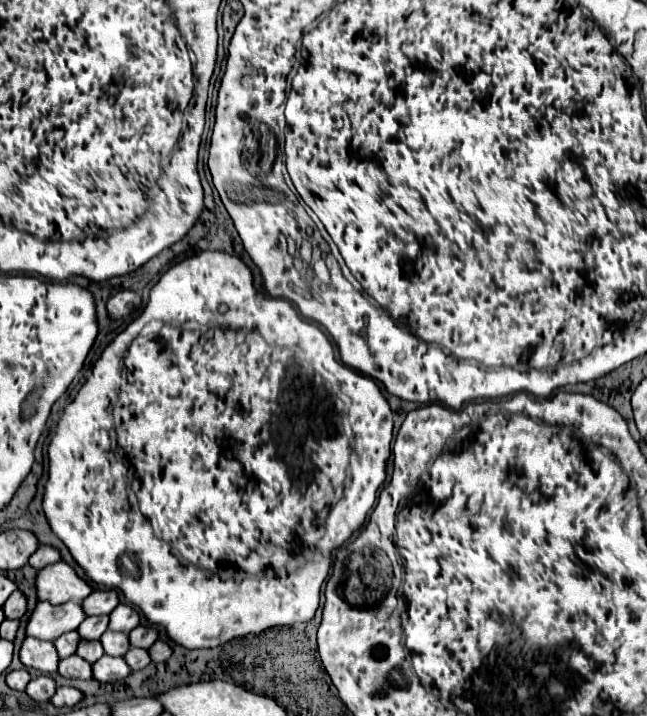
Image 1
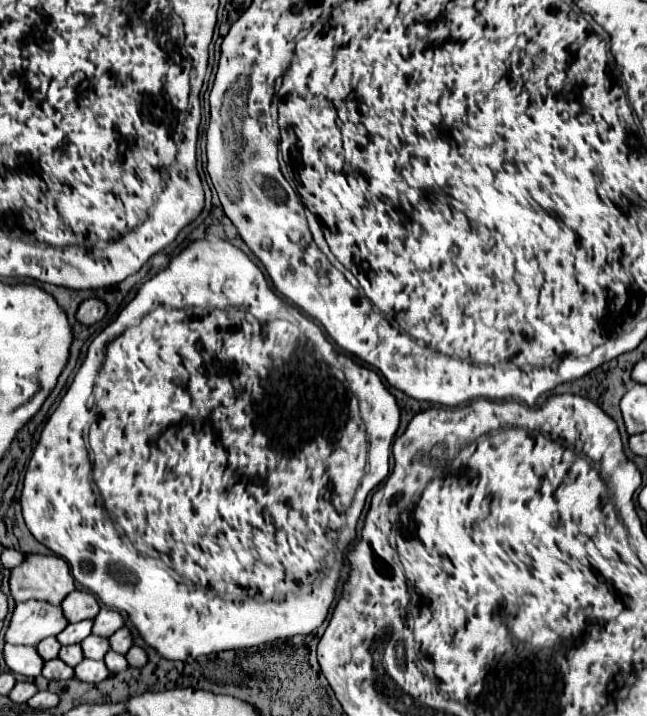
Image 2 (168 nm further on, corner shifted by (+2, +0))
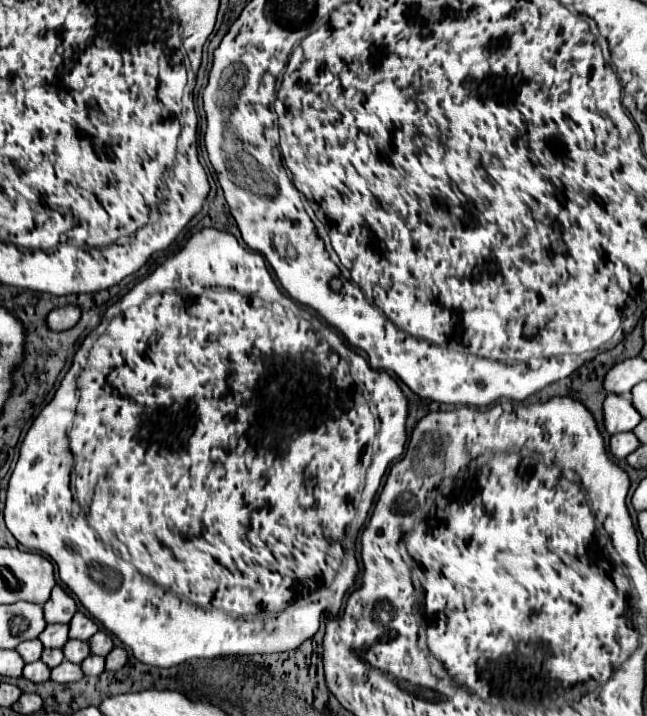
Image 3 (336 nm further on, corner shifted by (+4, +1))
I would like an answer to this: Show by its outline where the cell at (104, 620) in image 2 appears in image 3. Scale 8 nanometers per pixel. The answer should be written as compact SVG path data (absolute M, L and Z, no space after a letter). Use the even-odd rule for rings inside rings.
M76 612L68 626L70 626L70 638L78 638L84 642L90 640L90 636L94 636L98 632L98 626L94 624L94 620L82 612Z

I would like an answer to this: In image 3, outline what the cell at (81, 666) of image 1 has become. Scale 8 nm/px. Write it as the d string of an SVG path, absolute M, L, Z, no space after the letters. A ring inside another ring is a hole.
M40 660L26 664L26 668L22 670L22 678L32 680L32 682L46 682L50 678L50 668Z

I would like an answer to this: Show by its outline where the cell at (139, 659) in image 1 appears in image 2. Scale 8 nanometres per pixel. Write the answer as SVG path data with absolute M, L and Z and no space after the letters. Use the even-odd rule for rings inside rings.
M108 651L106 657L104 657L104 663L106 663L106 667L108 667L112 673L120 673L120 671L128 669L126 655L122 655L122 653L112 653L112 651Z

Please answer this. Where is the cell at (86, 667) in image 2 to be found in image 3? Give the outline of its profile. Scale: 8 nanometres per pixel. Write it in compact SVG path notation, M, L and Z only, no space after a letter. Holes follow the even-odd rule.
M64 660L62 664L58 664L58 666L54 666L54 668L50 670L50 680L60 682L60 684L76 682L76 680L80 680L82 676L84 676L84 674L82 674L80 666L78 666L78 664L70 664L68 660Z

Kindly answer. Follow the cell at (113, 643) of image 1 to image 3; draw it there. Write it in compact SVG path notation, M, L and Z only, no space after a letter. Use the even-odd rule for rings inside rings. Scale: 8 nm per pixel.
M68 640L68 644L62 646L62 652L64 652L64 658L74 664L82 664L82 660L90 654L88 642L82 642L82 640Z

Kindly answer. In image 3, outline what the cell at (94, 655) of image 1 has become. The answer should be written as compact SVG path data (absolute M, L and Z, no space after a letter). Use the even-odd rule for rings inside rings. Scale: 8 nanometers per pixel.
M46 648L46 650L42 652L40 660L42 660L46 666L54 668L56 664L60 664L60 662L64 660L64 656L62 656L62 650L60 650L60 648Z

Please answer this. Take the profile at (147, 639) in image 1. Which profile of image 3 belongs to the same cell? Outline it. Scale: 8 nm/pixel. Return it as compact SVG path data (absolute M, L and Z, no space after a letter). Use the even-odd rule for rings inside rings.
M98 630L96 636L92 636L88 640L90 644L90 654L98 654L98 656L106 656L110 650L112 650L112 640L108 636L108 632L104 630Z

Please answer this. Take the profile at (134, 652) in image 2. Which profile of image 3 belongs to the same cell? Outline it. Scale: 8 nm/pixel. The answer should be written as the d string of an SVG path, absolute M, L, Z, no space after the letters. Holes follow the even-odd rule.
M114 648L108 656L106 656L106 670L120 670L126 664L126 650L122 648Z

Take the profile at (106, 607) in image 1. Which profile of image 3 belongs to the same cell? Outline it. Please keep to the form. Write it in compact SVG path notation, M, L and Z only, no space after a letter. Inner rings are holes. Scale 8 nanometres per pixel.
M54 586L54 592L50 594L50 600L42 606L42 610L48 624L68 624L68 620L76 612L76 602L62 586Z

